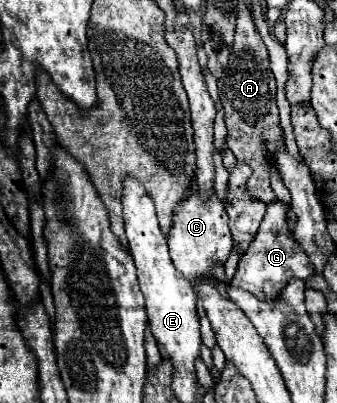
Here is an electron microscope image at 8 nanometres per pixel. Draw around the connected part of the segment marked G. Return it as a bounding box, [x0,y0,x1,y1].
[231,200,313,304]

